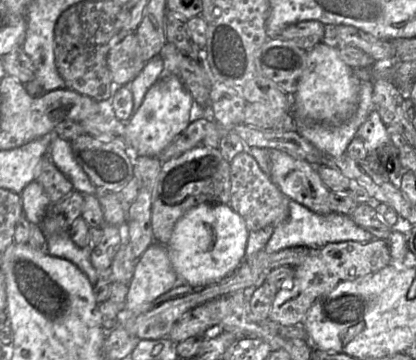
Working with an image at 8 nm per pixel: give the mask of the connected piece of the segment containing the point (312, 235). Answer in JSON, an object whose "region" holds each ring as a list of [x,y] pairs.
{"region":[[[289,201],[289,217],[274,227],[273,233],[264,250],[271,254],[290,247],[321,248],[329,243],[343,241],[369,242],[375,237],[358,226],[349,215],[331,212],[326,215],[317,214],[302,204]]]}

